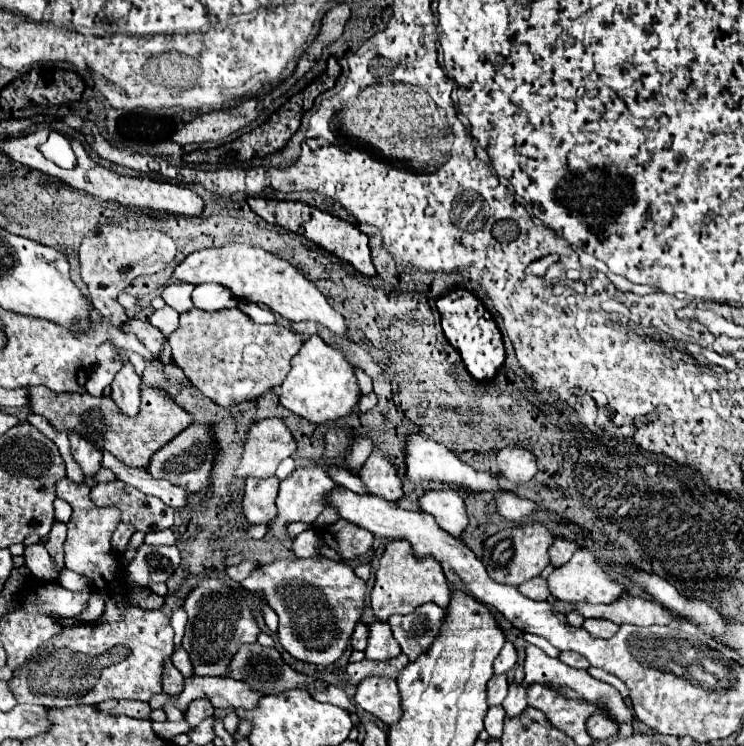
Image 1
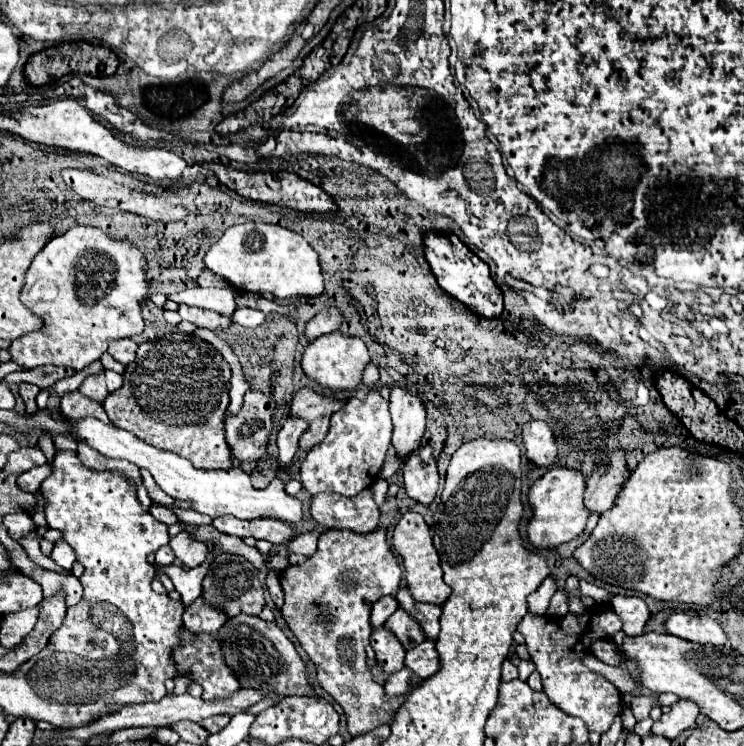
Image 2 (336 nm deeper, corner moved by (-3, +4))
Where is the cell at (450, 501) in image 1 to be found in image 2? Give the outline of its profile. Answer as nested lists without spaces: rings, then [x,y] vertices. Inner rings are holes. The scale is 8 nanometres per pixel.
[[[420,447],[404,461],[404,489],[408,497],[422,505],[430,505],[438,491],[438,471],[430,447]]]

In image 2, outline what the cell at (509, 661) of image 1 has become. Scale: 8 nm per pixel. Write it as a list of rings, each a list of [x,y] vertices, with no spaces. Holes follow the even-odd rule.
[[[544,579],[544,583],[526,599],[528,601],[528,613],[534,613],[534,615],[544,615],[546,609],[548,609],[548,601],[550,597],[554,595],[556,591],[556,583],[554,579]]]

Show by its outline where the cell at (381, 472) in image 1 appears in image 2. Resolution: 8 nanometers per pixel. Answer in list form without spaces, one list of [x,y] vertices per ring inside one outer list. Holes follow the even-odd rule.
[[[394,387],[390,391],[390,415],[392,415],[392,447],[400,465],[406,461],[408,453],[414,453],[424,435],[426,409],[418,395]]]

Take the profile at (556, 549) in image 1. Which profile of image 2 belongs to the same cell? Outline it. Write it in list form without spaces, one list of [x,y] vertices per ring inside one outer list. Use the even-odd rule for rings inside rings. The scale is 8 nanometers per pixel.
[[[616,451],[608,459],[608,467],[600,467],[588,481],[586,493],[584,493],[584,505],[590,513],[604,513],[612,507],[618,487],[626,483],[628,471],[624,467],[624,453]]]

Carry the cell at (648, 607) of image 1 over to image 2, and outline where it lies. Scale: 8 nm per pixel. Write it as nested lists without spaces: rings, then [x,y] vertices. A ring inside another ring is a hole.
[[[672,613],[666,623],[666,631],[688,639],[692,643],[702,643],[702,645],[726,645],[728,637],[724,635],[722,627],[710,619],[708,615],[688,615],[688,613]]]

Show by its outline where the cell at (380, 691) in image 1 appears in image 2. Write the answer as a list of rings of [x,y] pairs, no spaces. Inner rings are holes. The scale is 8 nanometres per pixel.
[[[384,627],[372,631],[370,645],[376,651],[376,661],[384,673],[384,677],[390,677],[392,673],[398,673],[404,667],[404,647],[396,643],[396,637],[386,633]]]

